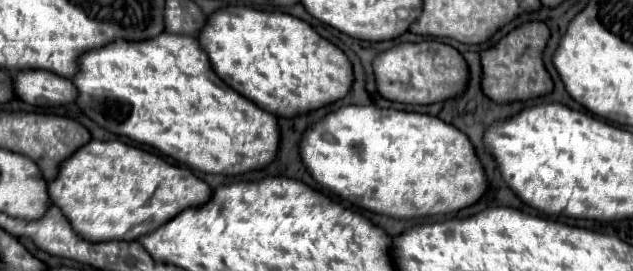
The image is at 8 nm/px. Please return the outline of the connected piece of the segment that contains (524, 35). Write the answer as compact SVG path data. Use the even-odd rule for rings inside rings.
M533 21L525 23L519 29L511 31L503 41L487 51L481 51L481 63L483 63L483 93L499 103L513 103L513 101L525 101L533 97L543 97L553 91L553 79L547 73L543 65L543 51L547 47L551 33L545 23ZM517 51L519 51L519 63L517 63Z

